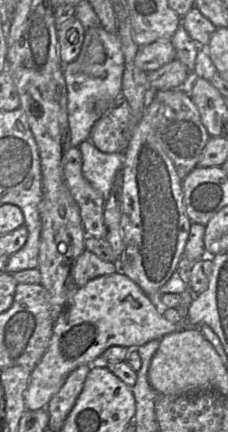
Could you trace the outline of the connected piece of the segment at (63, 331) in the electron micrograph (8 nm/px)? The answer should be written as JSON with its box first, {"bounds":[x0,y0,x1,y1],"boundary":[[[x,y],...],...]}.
{"bounds":[25,271,198,410],"boundary":[[[121,271],[96,277],[84,286],[76,286],[74,283],[53,326],[49,346],[31,371],[25,392],[26,410],[46,408],[73,370],[91,364],[111,346],[134,349],[153,339],[160,340],[179,329],[198,327],[192,326],[186,319],[181,324],[167,320],[150,297]]]}

